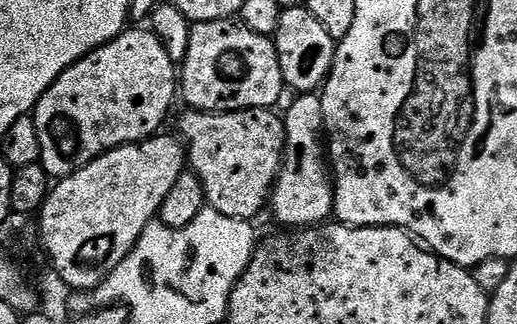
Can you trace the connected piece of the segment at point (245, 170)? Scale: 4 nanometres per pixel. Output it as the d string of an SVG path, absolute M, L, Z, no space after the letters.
M193 108L178 122L180 135L188 155L189 169L202 181L209 209L224 216L254 220L263 209L267 209L274 184L282 170L282 156L286 153L286 124L281 117L274 115L273 109L227 110L207 112Z

